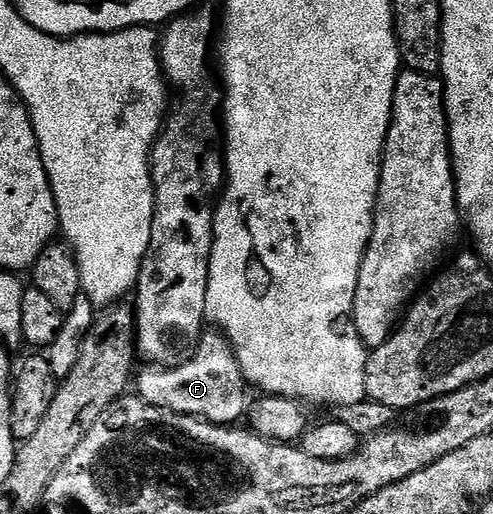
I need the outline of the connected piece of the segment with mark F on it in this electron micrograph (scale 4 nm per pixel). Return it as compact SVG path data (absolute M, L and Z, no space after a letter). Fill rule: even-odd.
M210 328L199 338L197 346L185 360L172 366L146 364L137 371L137 397L156 408L203 418L217 426L232 426L248 414L248 383L242 374L236 352L225 334Z

